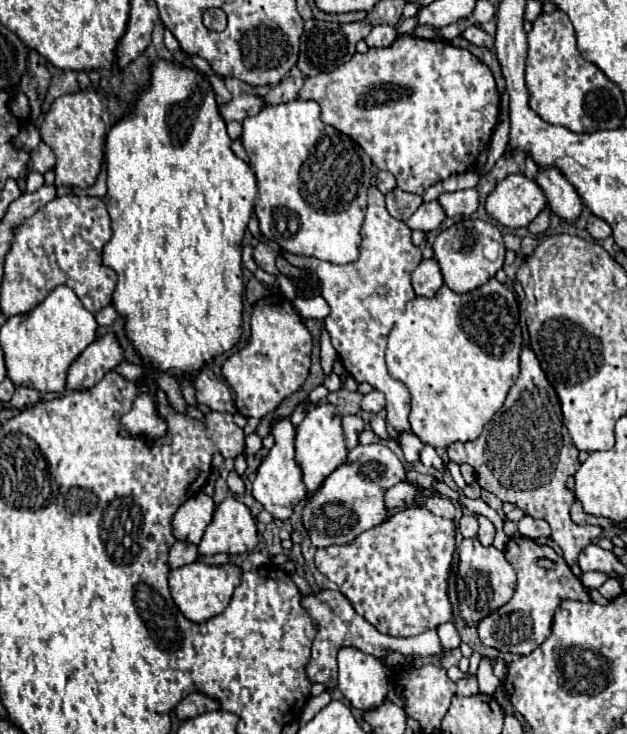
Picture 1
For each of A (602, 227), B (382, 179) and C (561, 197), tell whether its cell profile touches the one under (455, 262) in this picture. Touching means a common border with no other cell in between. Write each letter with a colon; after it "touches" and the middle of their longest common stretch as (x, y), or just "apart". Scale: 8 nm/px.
A: apart
B: apart
C: apart

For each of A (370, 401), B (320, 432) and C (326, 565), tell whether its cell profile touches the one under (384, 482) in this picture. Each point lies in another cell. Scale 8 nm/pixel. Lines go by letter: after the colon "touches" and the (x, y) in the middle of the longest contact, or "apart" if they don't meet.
A: apart
B: touches (329, 473)
C: touches (355, 537)

